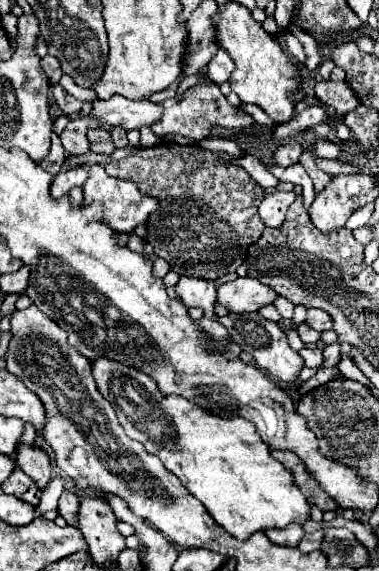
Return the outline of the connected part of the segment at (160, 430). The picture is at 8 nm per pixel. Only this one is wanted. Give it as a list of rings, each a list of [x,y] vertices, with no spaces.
[[[97,359],[97,363],[93,363],[93,377],[101,395],[107,401],[111,401],[111,405],[115,407],[115,413],[125,433],[131,439],[143,443],[149,453],[157,455],[163,461],[163,465],[181,479],[187,491],[205,505],[205,509],[217,521],[217,525],[221,525],[235,539],[245,541],[255,531],[265,531],[271,527],[283,529],[291,523],[303,525],[307,519],[311,519],[311,503],[295,485],[293,475],[271,457],[269,447],[261,441],[253,423],[241,417],[221,419],[221,417],[209,415],[207,409],[197,407],[177,395],[165,397],[157,391],[157,385],[153,383],[153,379],[149,379],[147,375],[141,375],[141,371],[133,371],[131,367],[113,363],[109,359]]]

